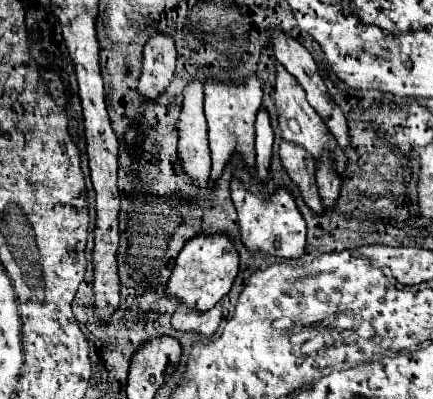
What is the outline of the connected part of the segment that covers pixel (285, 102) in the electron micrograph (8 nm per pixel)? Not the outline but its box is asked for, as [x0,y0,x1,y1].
[273,63,347,175]

